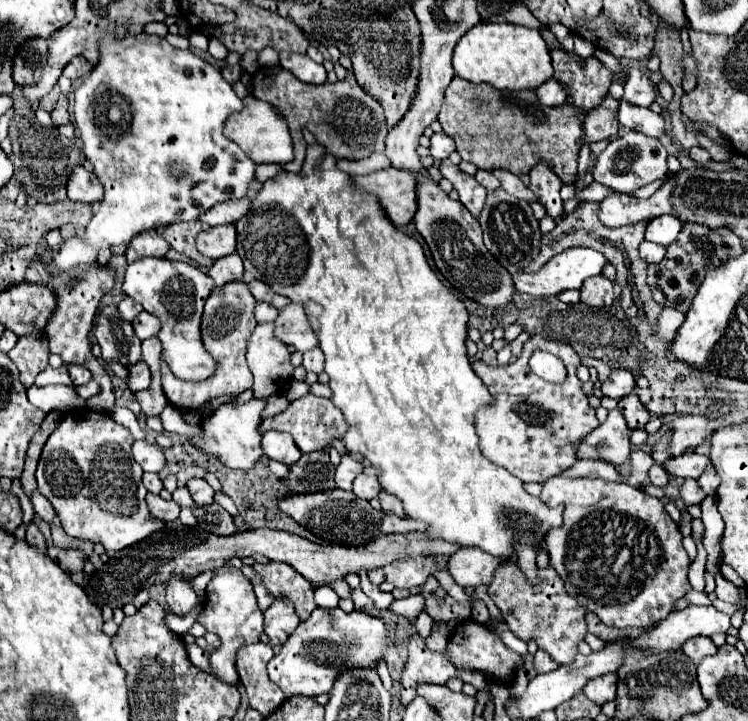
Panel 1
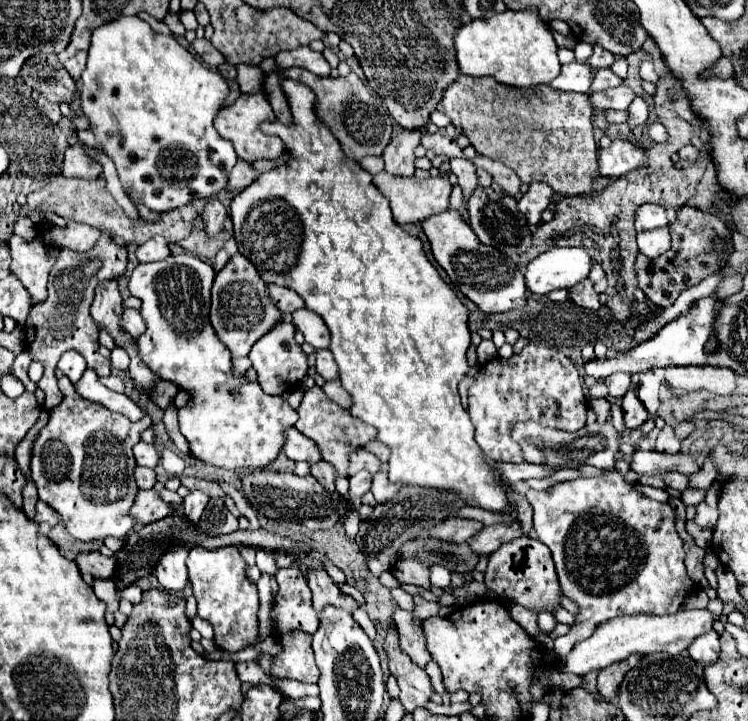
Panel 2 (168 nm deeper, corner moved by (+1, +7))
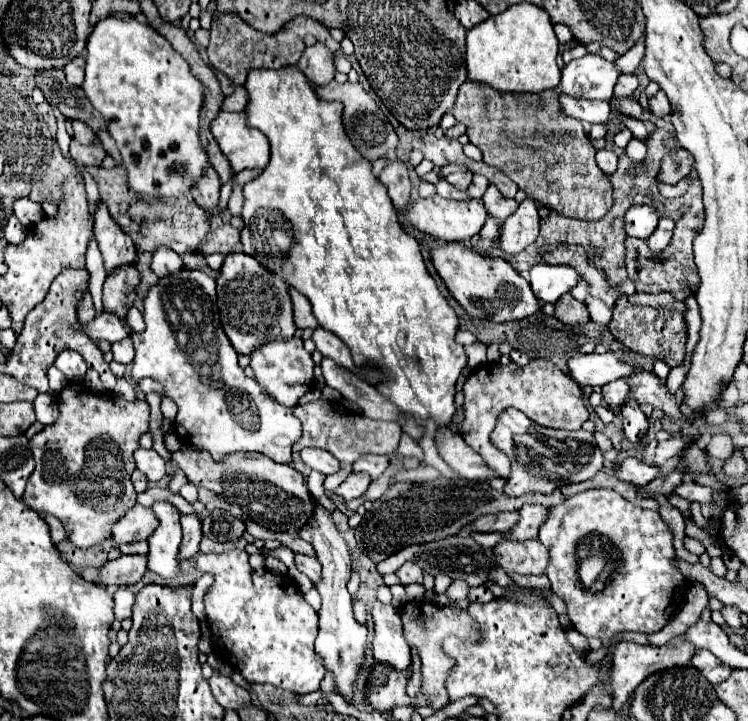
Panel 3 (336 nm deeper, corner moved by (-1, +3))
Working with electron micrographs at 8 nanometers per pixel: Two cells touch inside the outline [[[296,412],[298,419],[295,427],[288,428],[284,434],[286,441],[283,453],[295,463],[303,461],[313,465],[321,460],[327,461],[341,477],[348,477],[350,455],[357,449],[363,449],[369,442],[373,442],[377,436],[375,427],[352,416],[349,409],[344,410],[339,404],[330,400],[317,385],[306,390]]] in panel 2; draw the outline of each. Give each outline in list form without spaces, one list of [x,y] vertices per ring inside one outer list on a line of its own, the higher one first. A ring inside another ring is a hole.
[[[317,385],[306,390],[296,412],[298,419],[294,428],[318,444],[324,461],[332,464],[336,473],[341,477],[348,477],[350,455],[357,449],[363,449],[363,446],[369,442],[373,442],[377,436],[375,427],[352,416],[349,409],[344,410],[339,404],[330,400],[322,388]]]
[[[288,428],[284,436],[286,437],[286,441],[284,441],[282,451],[290,460],[294,460],[295,463],[303,461],[312,465],[324,460],[318,444],[314,440],[311,440],[311,438],[307,438],[307,436],[301,434],[297,428]]]

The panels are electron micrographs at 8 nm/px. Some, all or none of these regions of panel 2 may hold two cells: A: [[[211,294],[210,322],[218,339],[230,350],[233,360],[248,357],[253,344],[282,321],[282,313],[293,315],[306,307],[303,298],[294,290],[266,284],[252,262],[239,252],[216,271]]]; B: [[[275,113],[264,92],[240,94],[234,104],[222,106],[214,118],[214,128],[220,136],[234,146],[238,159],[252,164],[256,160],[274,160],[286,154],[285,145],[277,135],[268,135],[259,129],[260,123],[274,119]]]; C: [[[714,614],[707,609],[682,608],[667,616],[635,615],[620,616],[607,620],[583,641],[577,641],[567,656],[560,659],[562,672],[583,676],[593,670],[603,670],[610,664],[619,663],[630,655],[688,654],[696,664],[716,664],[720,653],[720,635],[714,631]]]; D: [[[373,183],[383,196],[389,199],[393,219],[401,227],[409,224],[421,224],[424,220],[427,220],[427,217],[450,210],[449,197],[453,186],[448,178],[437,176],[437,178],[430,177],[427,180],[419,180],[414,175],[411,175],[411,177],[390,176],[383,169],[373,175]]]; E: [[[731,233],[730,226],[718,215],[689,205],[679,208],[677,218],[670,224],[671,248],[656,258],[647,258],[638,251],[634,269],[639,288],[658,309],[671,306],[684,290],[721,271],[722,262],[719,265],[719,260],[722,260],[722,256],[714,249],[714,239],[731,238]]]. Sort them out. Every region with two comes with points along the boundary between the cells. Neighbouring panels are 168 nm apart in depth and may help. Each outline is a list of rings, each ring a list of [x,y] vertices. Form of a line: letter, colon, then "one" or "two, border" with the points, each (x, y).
A: two, border (268, 285), (267, 295), (281, 313)
B: one
C: two, border (713, 631), (699, 635), (688, 646), (687, 653)
D: one
E: one

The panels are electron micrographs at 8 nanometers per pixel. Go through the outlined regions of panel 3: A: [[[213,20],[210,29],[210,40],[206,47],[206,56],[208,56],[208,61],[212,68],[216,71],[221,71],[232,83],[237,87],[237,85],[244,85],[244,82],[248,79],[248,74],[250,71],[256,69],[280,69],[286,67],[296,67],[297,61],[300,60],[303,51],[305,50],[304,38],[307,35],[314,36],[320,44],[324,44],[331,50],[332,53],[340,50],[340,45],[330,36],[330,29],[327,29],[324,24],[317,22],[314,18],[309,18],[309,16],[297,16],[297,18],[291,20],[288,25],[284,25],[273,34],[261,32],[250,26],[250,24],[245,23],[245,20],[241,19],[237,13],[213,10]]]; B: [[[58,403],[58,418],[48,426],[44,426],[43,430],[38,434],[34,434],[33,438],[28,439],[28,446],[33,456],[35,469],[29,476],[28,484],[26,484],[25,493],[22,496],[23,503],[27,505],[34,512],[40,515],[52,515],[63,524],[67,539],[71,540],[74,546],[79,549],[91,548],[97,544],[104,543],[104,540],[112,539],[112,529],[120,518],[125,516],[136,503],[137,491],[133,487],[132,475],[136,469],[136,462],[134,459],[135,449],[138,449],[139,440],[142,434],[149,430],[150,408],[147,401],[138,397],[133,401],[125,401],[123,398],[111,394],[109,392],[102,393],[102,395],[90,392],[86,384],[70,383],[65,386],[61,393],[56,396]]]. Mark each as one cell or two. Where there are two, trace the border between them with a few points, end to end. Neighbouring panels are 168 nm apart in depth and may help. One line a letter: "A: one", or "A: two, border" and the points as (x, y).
A: one
B: one

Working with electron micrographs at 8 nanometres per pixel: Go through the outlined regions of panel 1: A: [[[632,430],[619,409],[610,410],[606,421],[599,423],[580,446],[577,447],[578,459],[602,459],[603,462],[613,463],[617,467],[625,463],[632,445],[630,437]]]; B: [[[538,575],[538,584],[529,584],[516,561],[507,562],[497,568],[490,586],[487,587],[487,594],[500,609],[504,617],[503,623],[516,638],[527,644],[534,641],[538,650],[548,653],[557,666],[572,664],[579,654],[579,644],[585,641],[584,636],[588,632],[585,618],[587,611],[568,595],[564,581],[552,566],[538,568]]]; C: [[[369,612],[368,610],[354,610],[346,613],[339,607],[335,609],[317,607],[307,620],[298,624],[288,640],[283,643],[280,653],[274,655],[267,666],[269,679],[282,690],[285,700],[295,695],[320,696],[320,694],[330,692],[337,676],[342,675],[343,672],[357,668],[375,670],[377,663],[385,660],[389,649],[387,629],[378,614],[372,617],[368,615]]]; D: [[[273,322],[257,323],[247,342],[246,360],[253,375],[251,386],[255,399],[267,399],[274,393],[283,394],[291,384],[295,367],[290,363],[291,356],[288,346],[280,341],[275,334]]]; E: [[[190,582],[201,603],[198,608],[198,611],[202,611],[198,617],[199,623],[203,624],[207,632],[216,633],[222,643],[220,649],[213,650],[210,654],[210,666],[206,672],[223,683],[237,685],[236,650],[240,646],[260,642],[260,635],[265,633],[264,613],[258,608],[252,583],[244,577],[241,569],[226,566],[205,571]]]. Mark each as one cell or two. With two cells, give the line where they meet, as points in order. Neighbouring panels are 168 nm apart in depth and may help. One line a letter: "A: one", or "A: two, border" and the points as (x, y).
A: one
B: one
C: one
D: one
E: two, border (216, 569), (214, 576), (204, 589), (204, 599), (201, 604), (202, 610)

